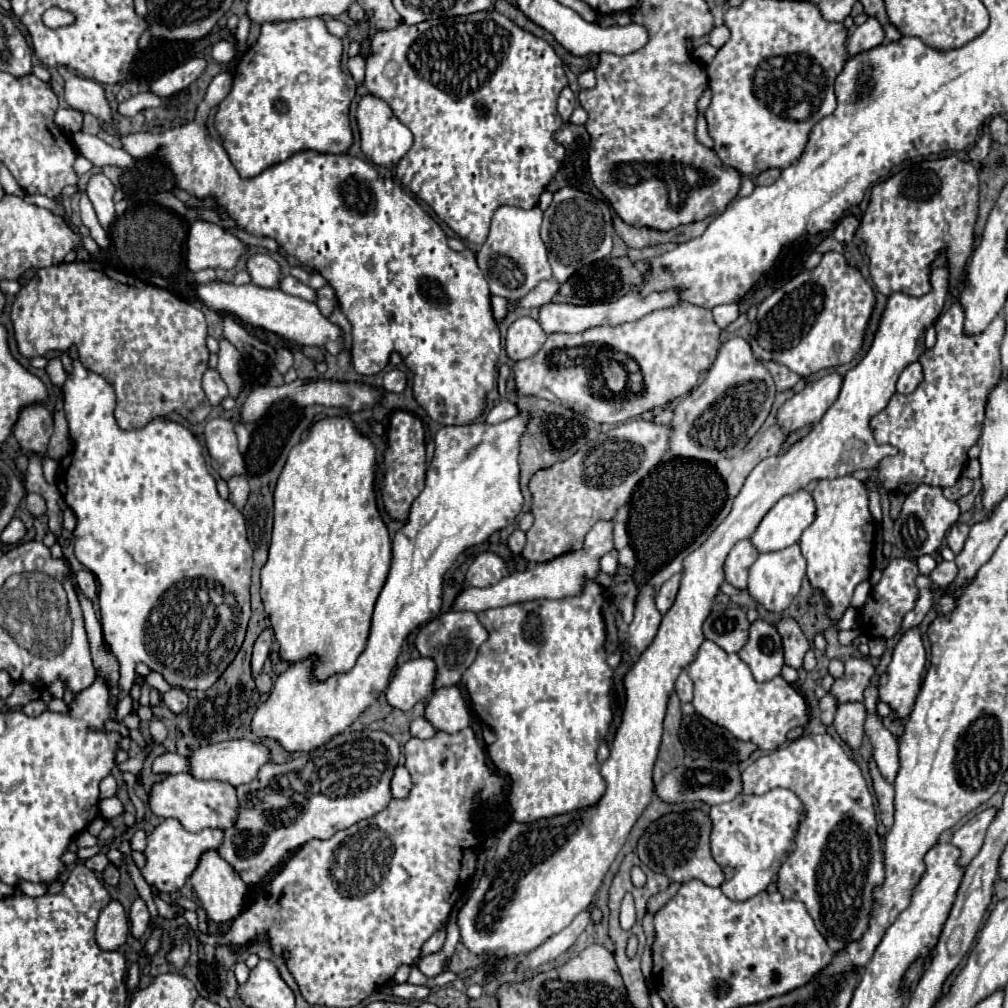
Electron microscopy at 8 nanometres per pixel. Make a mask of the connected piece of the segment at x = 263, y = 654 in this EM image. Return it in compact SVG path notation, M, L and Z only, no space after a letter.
M265 629L257 641L255 641L255 647L253 647L253 661L251 661L251 667L253 667L253 673L257 675L261 669L263 669L263 663L269 655L269 649L271 649L271 639L273 639L273 631L271 629Z

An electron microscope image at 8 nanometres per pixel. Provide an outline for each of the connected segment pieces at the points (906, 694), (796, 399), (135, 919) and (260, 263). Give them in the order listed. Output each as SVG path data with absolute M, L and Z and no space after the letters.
M917 625L917 627L907 629L901 635L901 639L897 641L897 645L893 649L891 663L887 665L885 673L881 673L881 679L879 679L879 699L889 703L891 709L899 717L907 717L911 713L911 709L913 709L913 701L915 701L917 691L921 687L921 677L923 677L923 671L925 671L925 663L927 663L927 657L925 657L923 635L921 635L921 629Z
M829 373L829 375L821 377L821 379L815 379L815 381L809 383L801 393L795 393L795 395L779 409L777 421L783 425L783 423L789 419L789 421L791 421L789 431L801 429L801 427L807 425L807 423L817 423L817 421L825 415L825 411L835 403L835 399L837 399L837 395L839 395L839 391L841 391L841 385L843 385L843 375L839 375L839 373Z
M137 897L133 901L129 917L131 917L131 935L143 937L147 931L147 925L149 925L149 909L141 897Z
M265 253L249 255L247 257L247 271L249 271L255 285L267 287L267 289L277 289L281 277L283 277L279 263Z

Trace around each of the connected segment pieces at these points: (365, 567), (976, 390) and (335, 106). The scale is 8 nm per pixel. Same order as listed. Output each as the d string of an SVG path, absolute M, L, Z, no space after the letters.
M325 417L309 429L309 435L305 441L295 445L287 458L287 463L279 475L277 487L275 487L275 523L273 523L273 535L271 535L271 547L269 547L269 559L265 567L261 569L261 599L265 605L265 611L269 615L269 621L273 625L277 643L279 643L279 655L287 661L299 661L307 655L315 653L321 657L321 665L317 667L317 679L327 679L333 673L345 673L349 671L359 653L365 649L365 641L369 637L369 625L371 625L371 613L377 601L377 595L381 587L385 585L389 565L391 565L391 539L389 531L381 519L381 513L377 509L375 499L375 469L377 469L377 449L371 443L369 437L365 437L359 427L353 423L351 417Z
M951 303L945 313L939 315L935 321L937 329L937 343L927 349L919 361L923 365L923 381L911 395L895 393L889 401L889 405L871 419L871 429L875 433L877 443L889 443L897 447L897 455L885 457L879 463L879 479L885 491L897 491L897 493L911 493L921 483L927 485L939 485L939 487L953 487L955 481L961 477L963 467L967 463L967 449L977 443L985 407L987 407L987 393L999 383L1001 379L1001 361L999 361L999 349L1005 335L1005 319L1003 315L997 315L985 331L977 335L967 335L963 331L965 313L959 303Z
M319 17L299 19L299 21L281 21L281 23L263 23L261 25L261 35L259 35L257 43L243 55L241 63L237 65L235 79L233 79L233 89L217 105L217 115L215 115L215 129L223 139L223 147L229 153L229 159L233 161L235 169L239 171L239 175L243 179L255 177L255 175L263 173L267 167L277 165L281 161L287 161L291 155L295 155L299 151L317 151L317 153L333 153L333 155L349 151L349 147L353 145L353 131L351 131L351 123L349 123L349 105L351 105L351 101L355 97L355 83L349 83L349 75L341 69L341 51L343 51L341 39L331 35L325 29L323 19L319 19Z

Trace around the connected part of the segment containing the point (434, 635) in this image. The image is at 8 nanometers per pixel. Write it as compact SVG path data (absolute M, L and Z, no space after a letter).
M447 611L437 615L433 621L429 621L425 627L419 629L415 637L415 647L421 653L421 657L431 657L437 665L435 671L435 689L447 687L447 685L459 685L461 675L465 669L475 661L479 645L487 639L487 629L479 623L477 615L471 611Z

